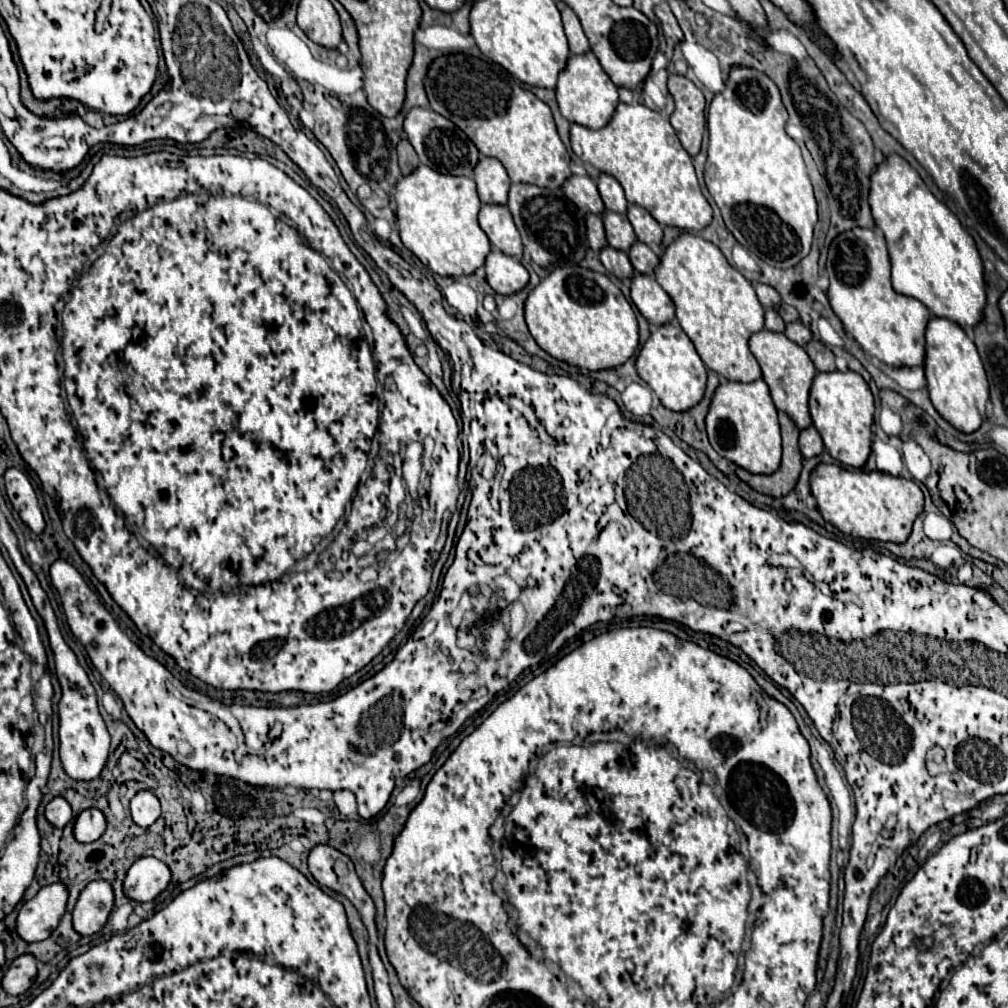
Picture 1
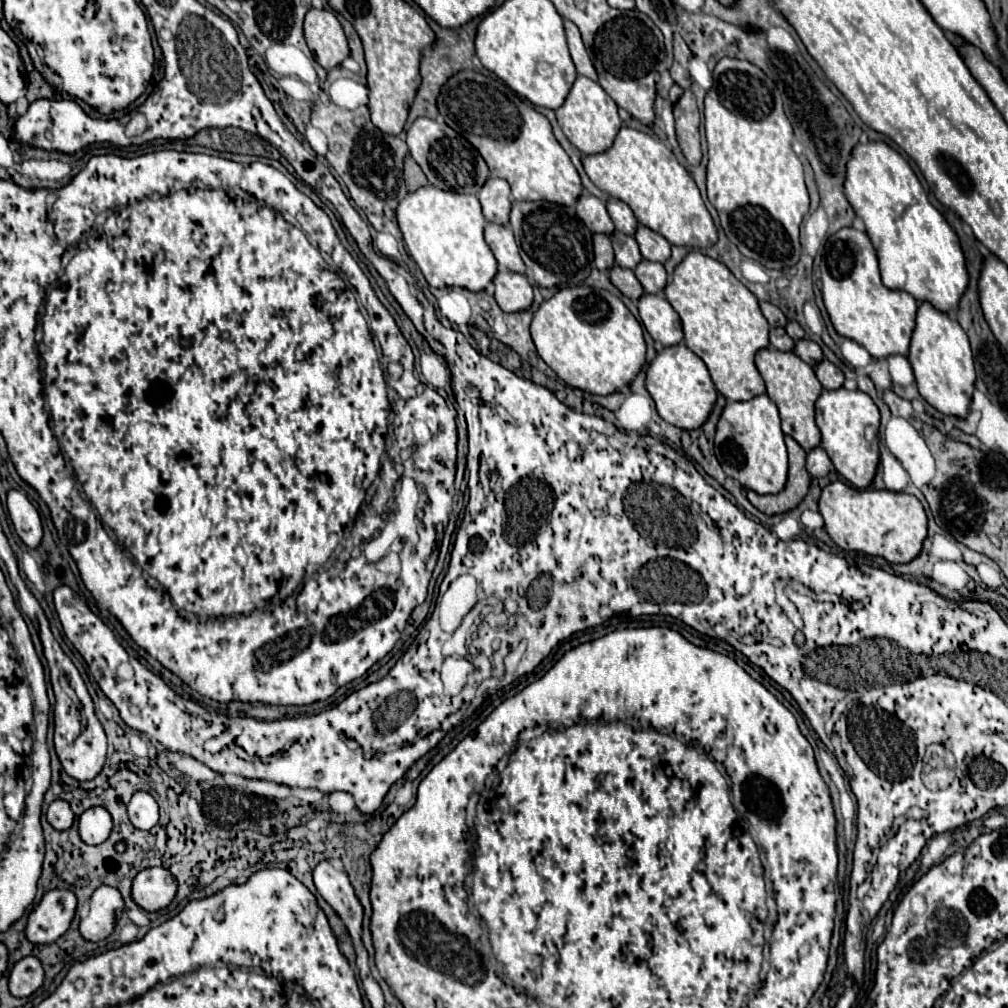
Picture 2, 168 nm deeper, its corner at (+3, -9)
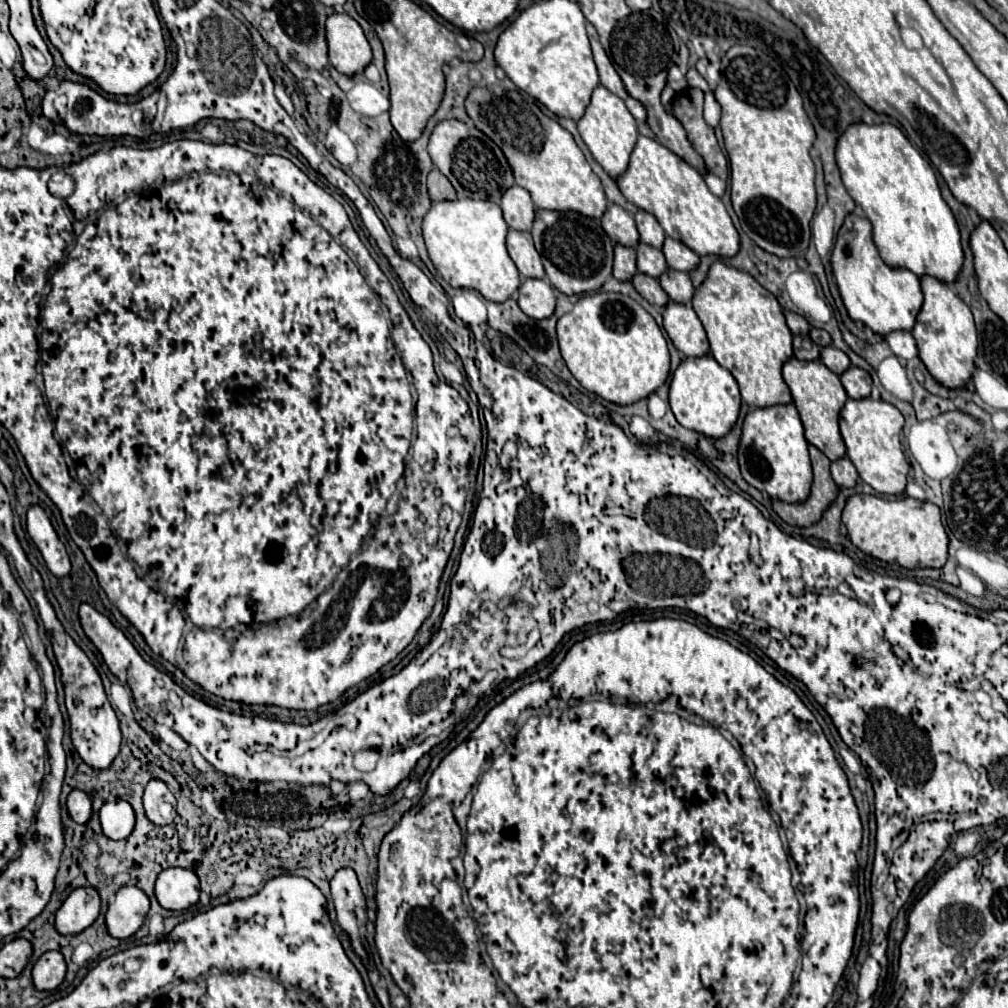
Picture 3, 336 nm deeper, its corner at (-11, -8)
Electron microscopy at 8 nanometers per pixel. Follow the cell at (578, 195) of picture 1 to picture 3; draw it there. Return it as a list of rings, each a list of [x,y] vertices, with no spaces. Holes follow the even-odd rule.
[[[619,205],[607,207],[607,211],[601,219],[601,227],[619,245],[625,245],[625,247],[637,247],[639,245],[639,233],[635,227],[635,219],[631,213],[627,213]]]

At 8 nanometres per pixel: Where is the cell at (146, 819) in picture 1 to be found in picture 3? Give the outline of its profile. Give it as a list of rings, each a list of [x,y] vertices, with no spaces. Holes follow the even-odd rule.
[[[151,779],[147,783],[143,805],[145,805],[147,817],[155,825],[169,825],[175,817],[175,797],[169,791],[167,783],[163,783],[161,779]]]

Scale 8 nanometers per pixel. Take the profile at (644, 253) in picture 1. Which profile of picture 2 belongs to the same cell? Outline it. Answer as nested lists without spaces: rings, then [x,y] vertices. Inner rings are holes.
[[[641,260],[633,272],[635,272],[637,280],[641,282],[641,286],[645,288],[645,292],[649,292],[649,294],[663,292],[665,284],[667,284],[667,272],[665,272],[663,264]]]

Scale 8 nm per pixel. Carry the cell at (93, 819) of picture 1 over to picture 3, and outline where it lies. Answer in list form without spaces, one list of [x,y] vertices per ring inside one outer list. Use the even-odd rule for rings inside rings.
[[[125,799],[107,801],[101,811],[101,827],[109,839],[125,839],[135,827],[135,811]]]

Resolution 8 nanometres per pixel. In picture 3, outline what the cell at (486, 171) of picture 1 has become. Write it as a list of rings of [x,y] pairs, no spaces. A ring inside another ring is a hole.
[[[513,185],[503,195],[503,217],[511,229],[517,231],[531,231],[531,225],[535,221],[535,205],[531,201],[531,195],[527,189]]]

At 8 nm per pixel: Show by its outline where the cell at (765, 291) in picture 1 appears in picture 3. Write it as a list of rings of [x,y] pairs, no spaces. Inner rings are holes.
[[[787,311],[785,313],[785,319],[787,319],[787,325],[793,331],[793,335],[807,335],[809,329],[811,329],[811,325],[807,323],[807,319],[803,315],[797,315],[797,313]]]

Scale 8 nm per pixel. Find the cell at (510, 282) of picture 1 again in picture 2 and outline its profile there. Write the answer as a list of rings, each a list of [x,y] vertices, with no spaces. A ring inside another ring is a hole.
[[[499,270],[493,278],[495,284],[495,300],[503,312],[519,312],[531,306],[533,288],[523,274]]]

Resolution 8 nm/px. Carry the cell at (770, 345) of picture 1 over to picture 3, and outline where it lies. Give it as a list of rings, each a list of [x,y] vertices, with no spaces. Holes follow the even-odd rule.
[[[793,357],[783,365],[783,379],[791,389],[793,403],[801,415],[807,441],[823,451],[831,461],[843,459],[847,455],[847,447],[839,433],[839,413],[847,401],[847,391],[841,385],[839,375],[829,371],[821,361],[799,361]]]

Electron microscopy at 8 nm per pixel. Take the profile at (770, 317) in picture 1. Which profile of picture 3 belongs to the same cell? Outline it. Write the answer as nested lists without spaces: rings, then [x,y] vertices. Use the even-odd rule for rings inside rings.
[[[797,335],[793,339],[793,349],[795,349],[795,357],[801,359],[801,361],[817,361],[819,359],[819,351],[821,351],[821,347],[815,345],[807,335],[805,337]]]

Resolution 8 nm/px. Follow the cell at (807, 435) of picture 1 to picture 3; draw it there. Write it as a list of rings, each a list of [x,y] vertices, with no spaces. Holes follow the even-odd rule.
[[[847,457],[831,463],[831,475],[839,487],[855,487],[857,485],[857,469]]]

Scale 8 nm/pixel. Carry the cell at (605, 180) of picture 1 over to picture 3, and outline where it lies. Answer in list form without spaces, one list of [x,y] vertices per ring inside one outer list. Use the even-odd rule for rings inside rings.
[[[639,211],[635,215],[635,221],[637,221],[637,229],[639,229],[639,235],[641,235],[641,241],[655,247],[655,249],[661,249],[663,247],[663,241],[665,241],[665,231],[663,227],[657,223],[657,219],[647,213],[647,211]]]

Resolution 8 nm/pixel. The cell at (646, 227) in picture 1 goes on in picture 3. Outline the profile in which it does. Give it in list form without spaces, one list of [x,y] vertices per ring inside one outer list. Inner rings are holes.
[[[671,237],[665,239],[663,253],[665,253],[667,265],[671,269],[675,269],[675,271],[689,273],[689,271],[693,271],[693,269],[699,267],[699,255],[695,251],[691,251],[687,245],[683,245],[681,241],[675,241]]]

